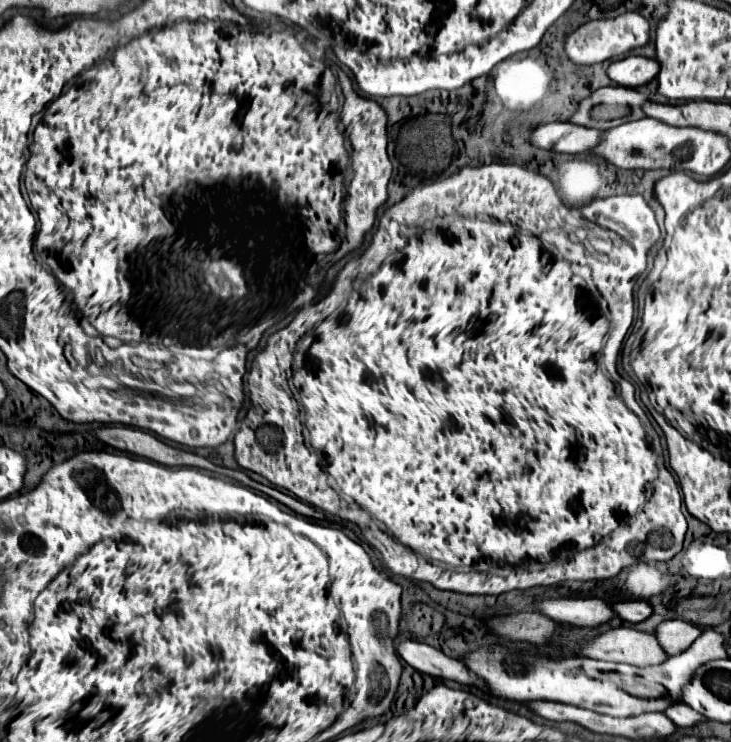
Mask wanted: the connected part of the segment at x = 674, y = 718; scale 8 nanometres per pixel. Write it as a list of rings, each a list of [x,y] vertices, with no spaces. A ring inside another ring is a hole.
[[[675,702],[675,704],[671,704],[665,712],[663,712],[673,724],[677,724],[677,726],[693,726],[693,724],[699,724],[699,722],[703,722],[705,718],[699,714],[699,712],[693,712],[693,708],[689,708],[689,706],[685,706],[685,704],[681,704],[681,702]]]

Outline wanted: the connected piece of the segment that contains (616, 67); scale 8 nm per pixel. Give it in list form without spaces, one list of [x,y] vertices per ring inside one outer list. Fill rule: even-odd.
[[[627,56],[623,60],[611,62],[607,76],[619,86],[637,88],[649,84],[657,76],[657,62],[643,56]]]

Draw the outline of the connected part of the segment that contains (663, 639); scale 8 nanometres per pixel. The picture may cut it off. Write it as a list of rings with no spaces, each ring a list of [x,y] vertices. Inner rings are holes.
[[[665,620],[655,628],[655,636],[669,656],[689,648],[689,644],[699,636],[699,632],[699,626],[683,620]]]

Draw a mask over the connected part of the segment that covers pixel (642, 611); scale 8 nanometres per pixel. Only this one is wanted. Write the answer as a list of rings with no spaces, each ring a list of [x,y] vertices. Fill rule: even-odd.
[[[627,600],[627,602],[615,602],[611,604],[613,612],[627,622],[643,622],[645,618],[651,616],[651,606],[647,600]]]

